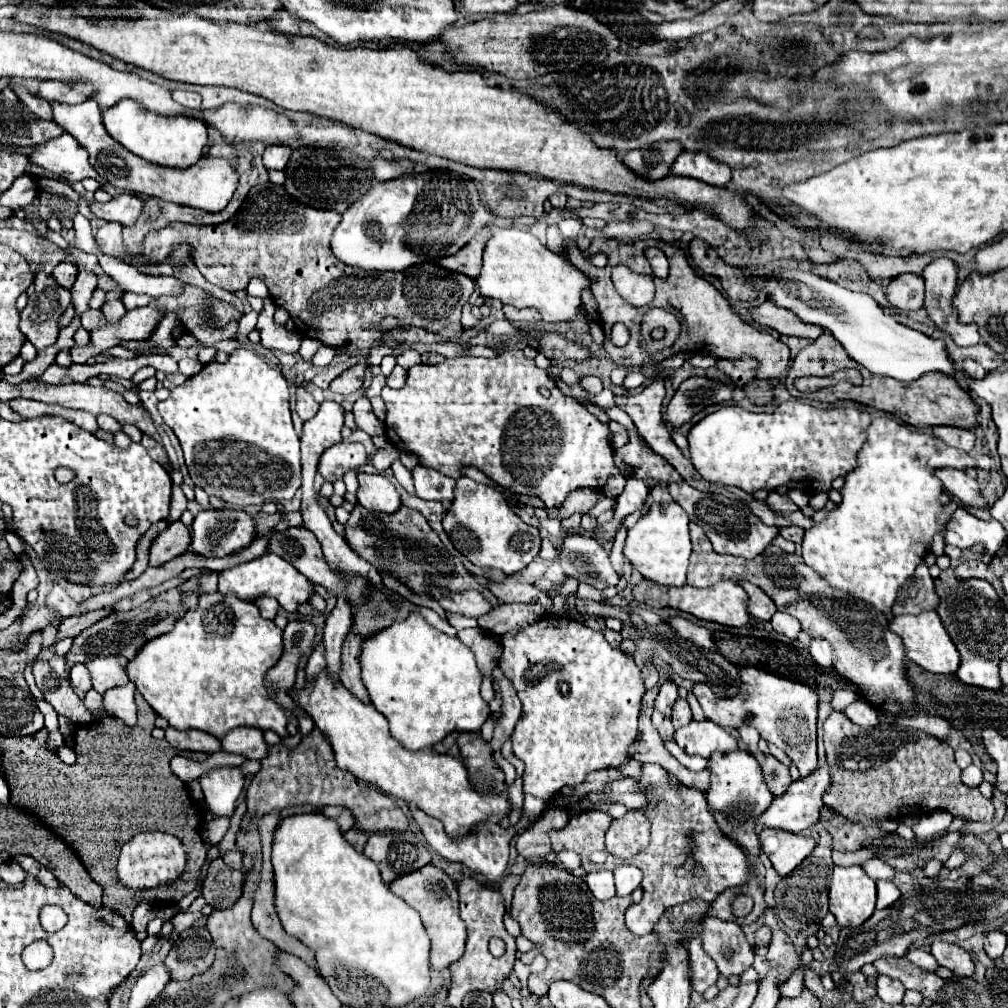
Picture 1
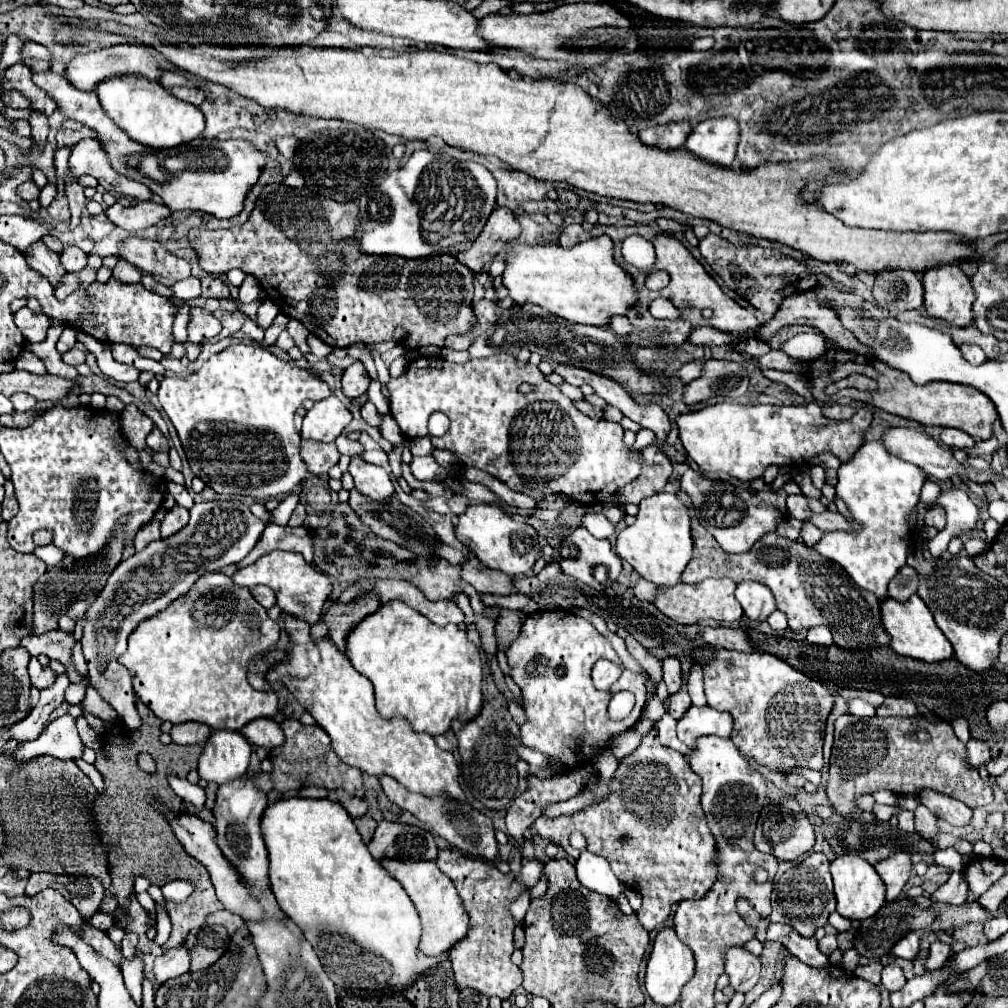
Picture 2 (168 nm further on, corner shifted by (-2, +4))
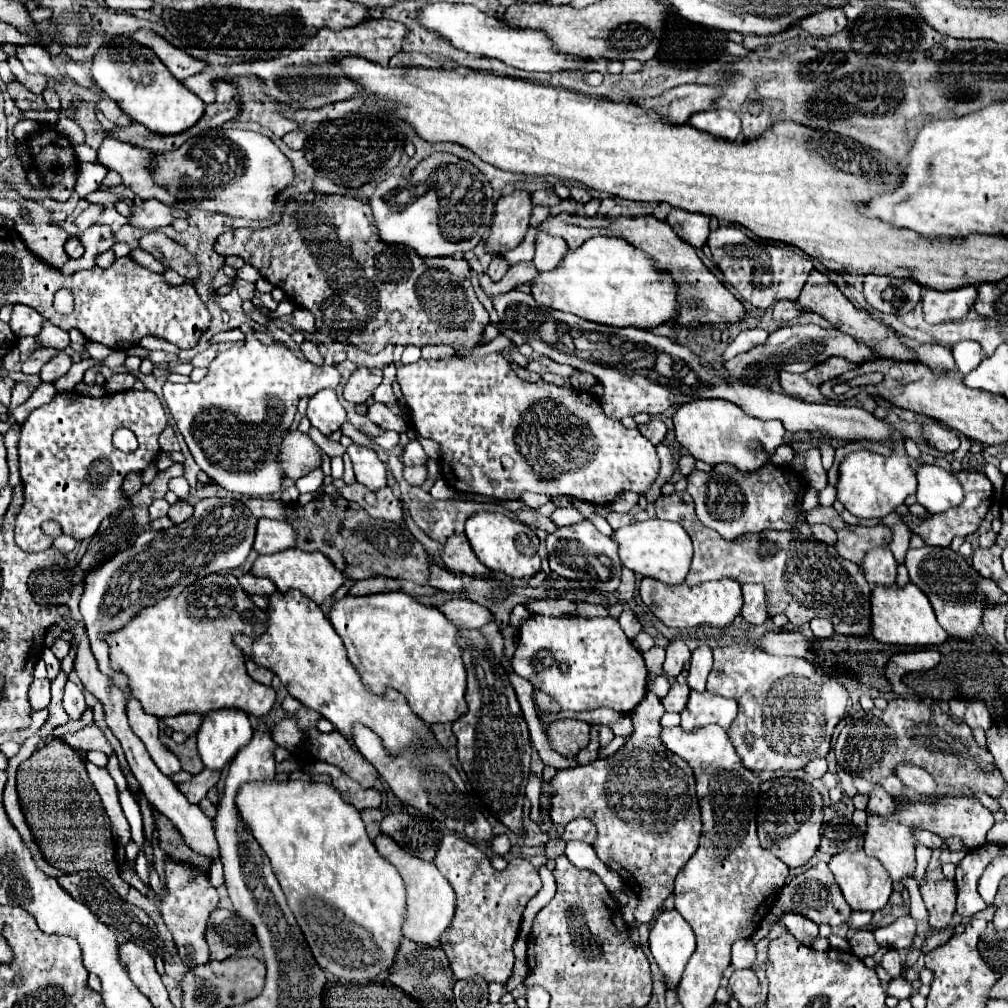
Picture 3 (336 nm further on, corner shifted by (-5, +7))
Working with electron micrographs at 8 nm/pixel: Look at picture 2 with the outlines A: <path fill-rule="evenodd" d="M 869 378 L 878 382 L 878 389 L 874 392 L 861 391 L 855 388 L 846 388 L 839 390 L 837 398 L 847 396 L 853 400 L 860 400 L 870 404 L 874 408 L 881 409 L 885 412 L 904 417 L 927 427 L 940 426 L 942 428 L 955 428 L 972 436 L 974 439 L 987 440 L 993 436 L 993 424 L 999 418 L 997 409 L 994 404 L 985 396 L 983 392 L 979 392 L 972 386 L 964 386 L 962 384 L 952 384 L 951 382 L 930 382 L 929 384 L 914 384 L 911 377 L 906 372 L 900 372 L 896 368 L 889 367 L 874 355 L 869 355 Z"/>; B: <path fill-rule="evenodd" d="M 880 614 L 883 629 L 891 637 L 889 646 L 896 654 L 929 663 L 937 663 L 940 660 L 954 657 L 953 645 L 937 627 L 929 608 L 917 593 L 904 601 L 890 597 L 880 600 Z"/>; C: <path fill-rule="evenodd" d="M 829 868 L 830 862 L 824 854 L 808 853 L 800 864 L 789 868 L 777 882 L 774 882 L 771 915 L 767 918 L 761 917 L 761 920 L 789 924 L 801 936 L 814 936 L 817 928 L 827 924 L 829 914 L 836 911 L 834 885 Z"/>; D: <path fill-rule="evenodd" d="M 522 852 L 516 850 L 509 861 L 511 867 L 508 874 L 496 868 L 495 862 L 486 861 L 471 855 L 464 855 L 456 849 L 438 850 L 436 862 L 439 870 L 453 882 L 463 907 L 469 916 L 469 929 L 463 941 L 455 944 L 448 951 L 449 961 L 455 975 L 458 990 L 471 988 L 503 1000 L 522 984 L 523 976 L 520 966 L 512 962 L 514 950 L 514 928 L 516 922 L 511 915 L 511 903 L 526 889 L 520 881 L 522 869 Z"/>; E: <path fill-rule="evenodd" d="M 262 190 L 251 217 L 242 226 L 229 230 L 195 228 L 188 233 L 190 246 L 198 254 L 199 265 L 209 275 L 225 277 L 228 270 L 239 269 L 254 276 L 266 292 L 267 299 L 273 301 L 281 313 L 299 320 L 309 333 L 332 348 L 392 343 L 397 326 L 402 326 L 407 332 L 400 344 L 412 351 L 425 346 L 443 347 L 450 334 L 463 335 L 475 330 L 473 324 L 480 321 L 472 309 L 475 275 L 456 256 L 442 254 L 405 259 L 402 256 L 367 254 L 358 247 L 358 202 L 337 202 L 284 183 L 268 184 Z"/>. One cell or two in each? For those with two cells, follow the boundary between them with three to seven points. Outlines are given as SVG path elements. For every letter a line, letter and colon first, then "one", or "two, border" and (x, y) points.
A: one
B: one
C: one
D: one
E: one

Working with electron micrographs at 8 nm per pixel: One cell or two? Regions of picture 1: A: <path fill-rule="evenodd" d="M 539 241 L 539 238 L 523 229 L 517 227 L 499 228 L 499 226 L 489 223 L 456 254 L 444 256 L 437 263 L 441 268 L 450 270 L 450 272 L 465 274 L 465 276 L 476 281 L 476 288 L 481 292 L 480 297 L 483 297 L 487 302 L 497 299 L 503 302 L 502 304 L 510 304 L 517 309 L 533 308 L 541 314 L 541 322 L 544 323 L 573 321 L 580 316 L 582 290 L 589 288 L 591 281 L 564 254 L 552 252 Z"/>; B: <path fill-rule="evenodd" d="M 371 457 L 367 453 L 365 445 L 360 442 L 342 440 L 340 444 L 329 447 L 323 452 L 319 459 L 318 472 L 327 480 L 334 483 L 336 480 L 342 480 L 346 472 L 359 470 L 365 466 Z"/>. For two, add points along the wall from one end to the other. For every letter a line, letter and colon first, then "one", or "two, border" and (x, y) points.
A: two, border (484, 226), (489, 235), (482, 250), (481, 267), (476, 280)
B: one

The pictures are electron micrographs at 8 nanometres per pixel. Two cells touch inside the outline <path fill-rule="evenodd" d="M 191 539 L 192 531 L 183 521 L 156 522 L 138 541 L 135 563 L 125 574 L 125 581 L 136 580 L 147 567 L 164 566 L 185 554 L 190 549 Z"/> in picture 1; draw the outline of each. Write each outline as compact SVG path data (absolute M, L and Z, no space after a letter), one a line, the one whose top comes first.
M168 520L156 522L156 524L149 527L149 530L147 530L144 536L138 541L136 546L135 563L133 563L133 567L130 572L125 574L125 581L136 580L136 578L139 578L139 576L147 570L151 543L153 542L153 539L159 535L159 533L168 528L169 524L170 522L168 522Z
M183 521L170 522L168 528L153 539L148 567L164 566L190 549L192 531Z

